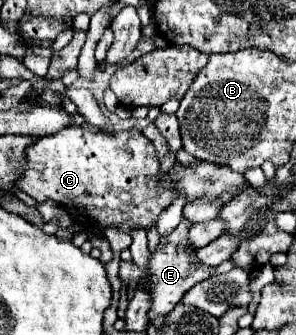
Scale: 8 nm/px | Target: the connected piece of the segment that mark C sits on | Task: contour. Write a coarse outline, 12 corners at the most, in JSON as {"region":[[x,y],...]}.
{"region":[[138,129],[34,141],[18,187],[98,235],[148,231],[180,193],[228,205],[250,187],[200,159],[158,177]]}

